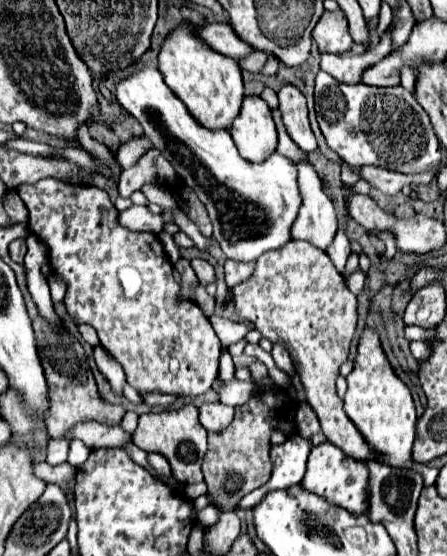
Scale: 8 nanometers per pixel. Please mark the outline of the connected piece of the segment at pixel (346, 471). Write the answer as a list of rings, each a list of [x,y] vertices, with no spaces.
[[[324,442],[312,448],[308,458],[308,470],[304,476],[304,488],[310,492],[316,492],[330,500],[332,504],[348,510],[350,514],[362,514],[368,512],[368,468],[364,462],[350,458],[344,454],[338,446]]]

